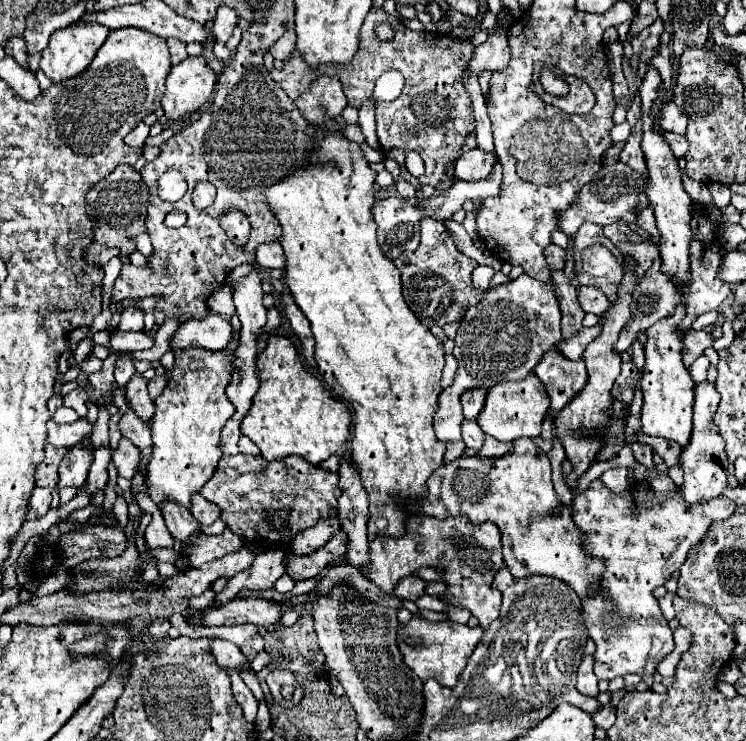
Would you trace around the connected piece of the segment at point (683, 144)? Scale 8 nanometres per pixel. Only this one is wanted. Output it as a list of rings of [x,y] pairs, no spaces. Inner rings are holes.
[[[665,132],[665,138],[669,140],[669,146],[673,148],[673,152],[675,152],[677,158],[683,158],[687,154],[689,142],[687,142],[685,136],[677,136],[677,134],[671,134],[671,132]]]

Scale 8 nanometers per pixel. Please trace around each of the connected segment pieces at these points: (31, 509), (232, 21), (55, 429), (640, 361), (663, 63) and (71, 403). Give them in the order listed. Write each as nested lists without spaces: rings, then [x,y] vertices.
[[[33,488],[29,502],[27,502],[27,514],[25,520],[33,520],[33,518],[41,518],[47,514],[51,504],[51,490],[49,488]]]
[[[225,6],[217,8],[217,16],[215,16],[215,24],[213,24],[213,34],[215,34],[217,42],[225,44],[233,32],[233,28],[237,26],[237,22],[239,22],[239,16],[231,8],[225,8]]]
[[[81,418],[73,424],[65,424],[59,426],[55,422],[47,422],[47,442],[53,446],[65,446],[71,448],[75,444],[79,444],[85,436],[91,436],[93,432],[93,424],[87,418]]]
[[[637,340],[629,346],[627,354],[631,356],[631,362],[633,362],[639,370],[643,370],[643,366],[645,366],[645,352],[643,352],[643,346],[641,346]]]
[[[660,44],[658,46],[658,53],[649,60],[650,64],[657,68],[663,83],[666,87],[666,95],[663,100],[663,105],[673,100],[672,79],[674,72],[671,65],[671,50],[668,45]]]
[[[79,386],[77,390],[73,390],[73,392],[69,392],[67,396],[63,396],[63,400],[65,400],[65,406],[73,408],[79,416],[87,416],[89,396],[87,396],[87,392],[85,392],[83,386]]]

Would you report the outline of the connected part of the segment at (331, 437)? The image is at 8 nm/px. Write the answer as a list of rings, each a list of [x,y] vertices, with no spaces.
[[[269,336],[267,346],[257,356],[257,378],[259,390],[251,410],[241,422],[241,432],[257,444],[265,460],[283,460],[297,454],[309,464],[319,466],[323,460],[343,450],[349,440],[351,412],[303,366],[289,338]]]

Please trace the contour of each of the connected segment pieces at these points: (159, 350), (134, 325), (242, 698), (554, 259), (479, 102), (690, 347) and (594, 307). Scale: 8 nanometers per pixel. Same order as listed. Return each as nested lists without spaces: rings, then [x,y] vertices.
[[[169,318],[169,320],[157,330],[157,334],[155,334],[155,346],[153,346],[151,350],[143,350],[143,352],[131,354],[131,358],[137,360],[137,362],[141,362],[141,360],[147,360],[147,362],[159,360],[159,358],[167,352],[167,348],[169,348],[171,332],[175,332],[177,328],[179,328],[179,322],[177,322],[175,318]]]
[[[127,306],[121,312],[121,322],[117,326],[119,330],[141,330],[143,328],[143,312]]]
[[[227,670],[227,674],[231,676],[233,696],[235,696],[237,704],[243,708],[245,720],[247,720],[247,722],[253,722],[253,720],[255,720],[255,714],[257,714],[257,706],[259,706],[259,702],[255,700],[255,696],[251,694],[251,690],[245,686],[245,682],[241,680],[241,676],[237,676],[237,672],[229,672],[229,670]]]
[[[549,244],[545,248],[545,258],[547,258],[547,264],[551,270],[563,270],[565,268],[565,256],[567,256],[567,252],[555,244]]]
[[[469,84],[467,88],[471,102],[473,102],[473,112],[475,112],[475,132],[477,132],[477,147],[486,152],[495,153],[494,138],[492,132],[492,124],[485,106],[485,98],[483,92],[479,88],[479,84]]]
[[[707,326],[707,328],[703,328],[703,330],[689,330],[689,332],[683,336],[683,350],[681,350],[685,368],[689,368],[689,366],[693,364],[693,360],[695,360],[697,356],[701,356],[703,350],[709,348],[711,344],[713,344],[711,326]]]
[[[589,286],[579,288],[579,304],[585,313],[601,316],[610,306],[608,298],[599,290]]]

